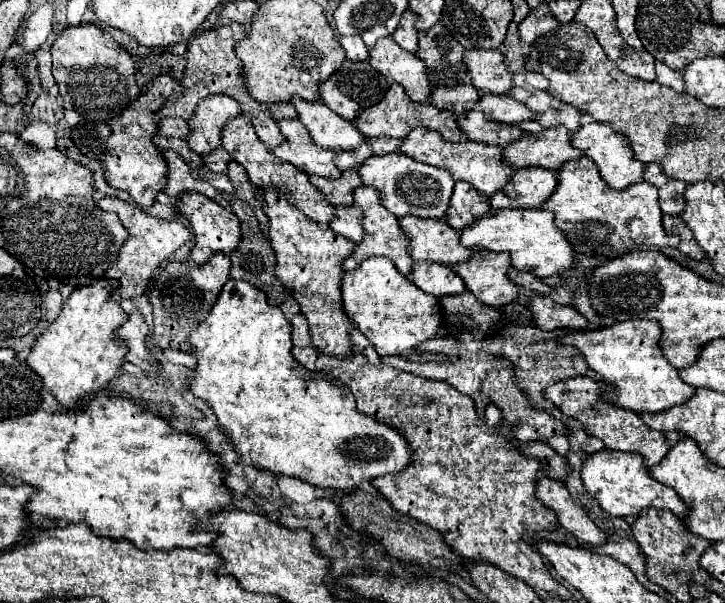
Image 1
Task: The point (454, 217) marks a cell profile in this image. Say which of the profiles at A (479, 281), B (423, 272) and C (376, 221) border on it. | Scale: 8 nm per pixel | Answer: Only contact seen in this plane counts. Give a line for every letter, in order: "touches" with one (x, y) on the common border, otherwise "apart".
A: apart
B: apart
C: apart

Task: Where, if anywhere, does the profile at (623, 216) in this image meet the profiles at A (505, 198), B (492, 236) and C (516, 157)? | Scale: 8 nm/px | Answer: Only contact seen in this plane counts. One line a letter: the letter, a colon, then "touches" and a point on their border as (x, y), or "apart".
A: touches (552, 191)
B: touches (559, 228)
C: touches (569, 161)

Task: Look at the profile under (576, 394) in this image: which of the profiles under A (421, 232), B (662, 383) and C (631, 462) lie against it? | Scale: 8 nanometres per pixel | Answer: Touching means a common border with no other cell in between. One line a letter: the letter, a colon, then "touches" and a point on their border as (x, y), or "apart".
A: apart
B: touches (617, 404)
C: touches (630, 452)

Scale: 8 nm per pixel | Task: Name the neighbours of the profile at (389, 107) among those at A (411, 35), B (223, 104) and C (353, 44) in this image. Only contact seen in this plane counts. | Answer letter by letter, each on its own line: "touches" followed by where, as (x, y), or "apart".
A: apart
B: apart
C: apart

